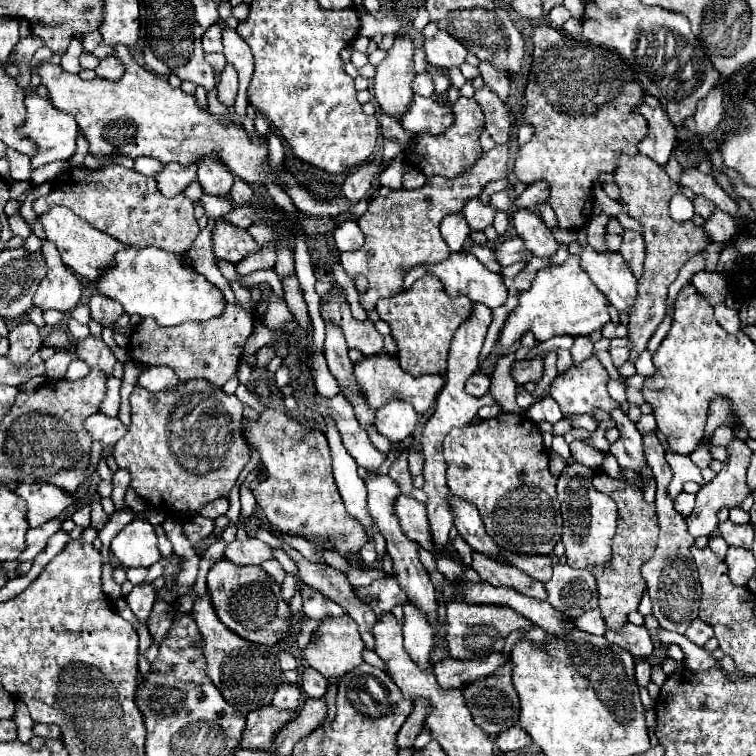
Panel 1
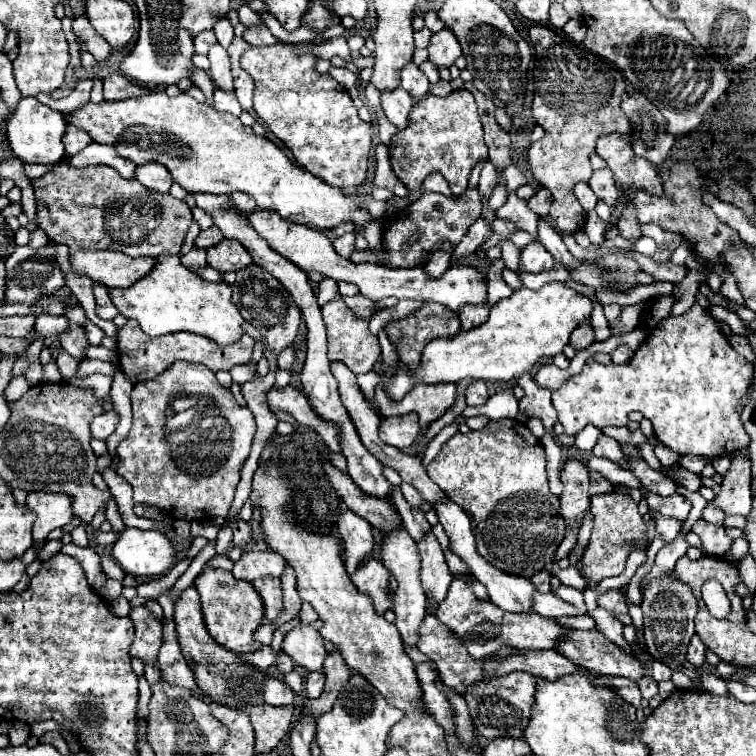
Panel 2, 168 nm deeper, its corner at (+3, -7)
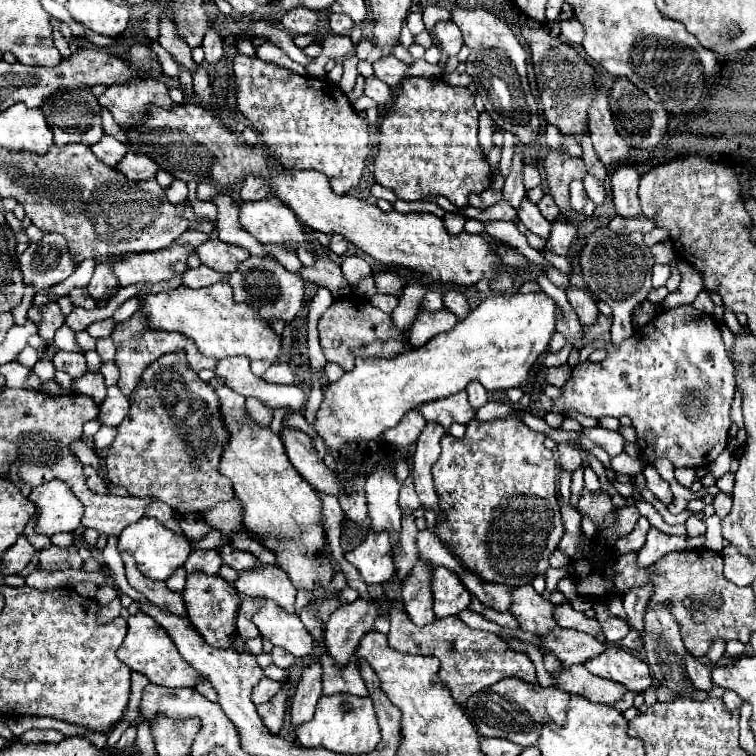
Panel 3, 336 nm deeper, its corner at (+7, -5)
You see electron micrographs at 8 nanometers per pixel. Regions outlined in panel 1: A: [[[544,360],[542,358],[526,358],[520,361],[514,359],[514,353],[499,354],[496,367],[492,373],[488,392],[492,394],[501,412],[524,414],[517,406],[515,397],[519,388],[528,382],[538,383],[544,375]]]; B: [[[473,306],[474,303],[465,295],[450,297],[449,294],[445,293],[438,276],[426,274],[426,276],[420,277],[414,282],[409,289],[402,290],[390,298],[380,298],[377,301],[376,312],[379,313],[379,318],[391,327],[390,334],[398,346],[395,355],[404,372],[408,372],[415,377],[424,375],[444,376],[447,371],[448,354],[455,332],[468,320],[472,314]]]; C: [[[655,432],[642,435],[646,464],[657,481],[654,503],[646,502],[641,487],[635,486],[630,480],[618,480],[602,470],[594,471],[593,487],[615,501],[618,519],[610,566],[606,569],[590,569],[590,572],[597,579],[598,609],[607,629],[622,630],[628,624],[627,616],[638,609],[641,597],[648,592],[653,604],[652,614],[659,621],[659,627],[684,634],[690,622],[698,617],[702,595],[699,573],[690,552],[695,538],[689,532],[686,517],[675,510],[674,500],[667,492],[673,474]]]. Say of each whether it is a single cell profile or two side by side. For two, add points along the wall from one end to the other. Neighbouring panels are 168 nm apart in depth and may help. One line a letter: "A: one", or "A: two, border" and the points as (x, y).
A: two, border (515, 360), (509, 366), (508, 372), (512, 380), (519, 387)
B: one
C: two, border (654, 503), (658, 526), (657, 540), (651, 557), (640, 568), (647, 591)

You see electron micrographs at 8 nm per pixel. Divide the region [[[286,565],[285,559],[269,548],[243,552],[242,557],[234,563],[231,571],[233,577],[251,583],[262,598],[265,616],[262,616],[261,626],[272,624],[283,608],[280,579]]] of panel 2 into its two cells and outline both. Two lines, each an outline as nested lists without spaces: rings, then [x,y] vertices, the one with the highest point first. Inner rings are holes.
[[[266,548],[265,551],[243,552],[242,557],[234,563],[231,574],[236,580],[247,581],[247,583],[253,583],[264,577],[280,580],[286,565],[285,559],[279,556],[279,553]]]
[[[264,577],[251,584],[256,588],[265,606],[265,616],[262,616],[261,626],[272,624],[283,608],[281,581],[272,577]]]

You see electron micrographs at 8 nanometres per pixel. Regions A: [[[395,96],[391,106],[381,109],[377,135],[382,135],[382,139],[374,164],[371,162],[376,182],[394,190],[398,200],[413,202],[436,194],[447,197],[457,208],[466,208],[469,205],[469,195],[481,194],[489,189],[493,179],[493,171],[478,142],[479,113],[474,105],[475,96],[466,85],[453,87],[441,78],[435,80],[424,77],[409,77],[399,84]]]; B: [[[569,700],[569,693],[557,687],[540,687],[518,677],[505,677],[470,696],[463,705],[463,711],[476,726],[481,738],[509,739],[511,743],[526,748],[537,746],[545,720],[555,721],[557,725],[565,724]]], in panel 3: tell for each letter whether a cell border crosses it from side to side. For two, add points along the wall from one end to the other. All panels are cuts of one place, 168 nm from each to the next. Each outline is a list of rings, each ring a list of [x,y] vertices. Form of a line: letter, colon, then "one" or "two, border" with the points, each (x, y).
A: one
B: one

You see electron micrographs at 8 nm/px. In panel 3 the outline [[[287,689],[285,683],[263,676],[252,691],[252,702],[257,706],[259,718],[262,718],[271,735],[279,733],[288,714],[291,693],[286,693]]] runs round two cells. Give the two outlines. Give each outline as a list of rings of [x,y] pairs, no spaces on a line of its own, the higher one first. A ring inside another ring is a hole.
[[[262,677],[259,683],[256,684],[254,690],[251,694],[252,702],[258,706],[260,704],[266,703],[270,701],[274,697],[274,695],[278,694],[279,691],[284,688],[285,683],[281,681],[275,681],[270,677]]]
[[[284,686],[270,701],[257,706],[259,718],[262,718],[266,730],[270,731],[271,735],[279,733],[285,715],[288,714],[291,693],[286,693],[287,689],[288,687]]]

